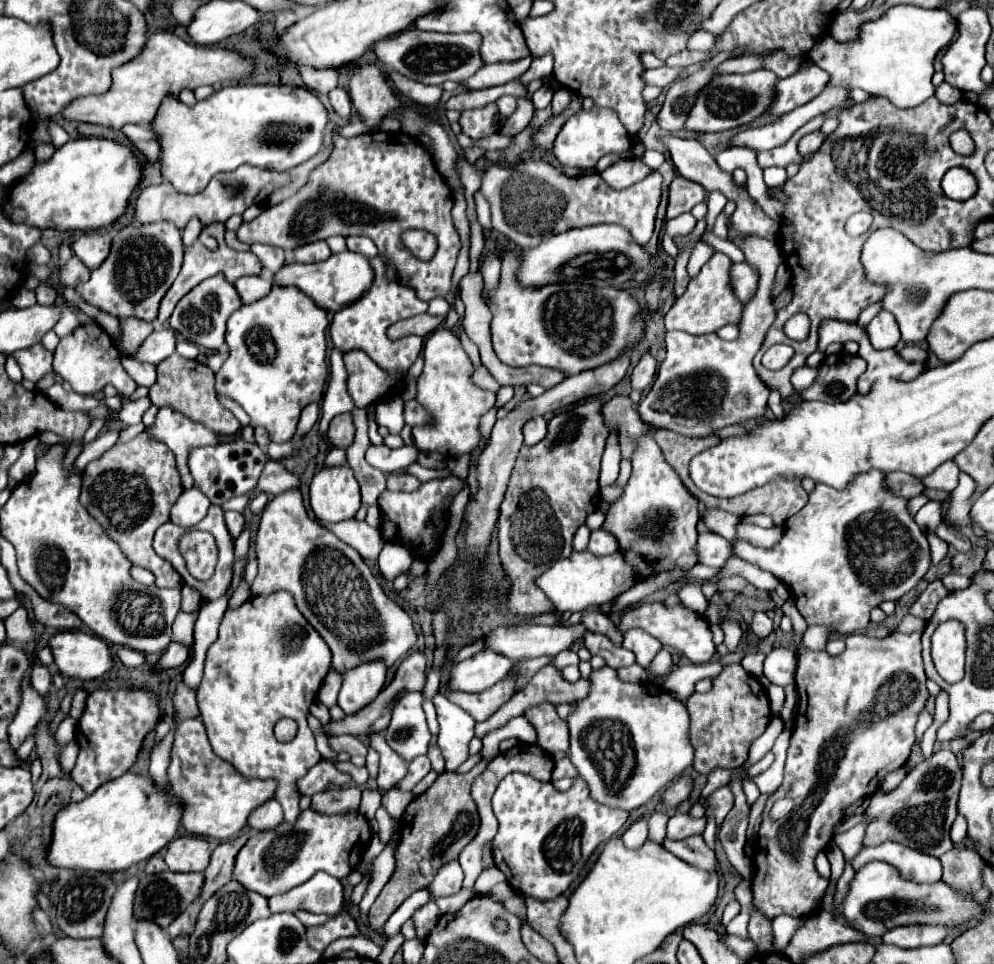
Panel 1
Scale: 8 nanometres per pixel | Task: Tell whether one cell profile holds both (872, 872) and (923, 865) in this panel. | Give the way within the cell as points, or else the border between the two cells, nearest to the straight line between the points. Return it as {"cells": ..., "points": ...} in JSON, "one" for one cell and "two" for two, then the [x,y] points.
{"cells":"two","points":[[855,872],[863,865],[868,864],[868,862],[880,861],[893,866],[904,880],[914,881],[918,884],[931,884]]}

